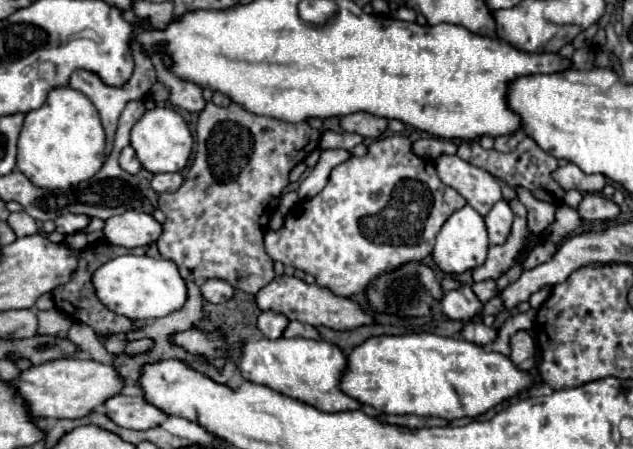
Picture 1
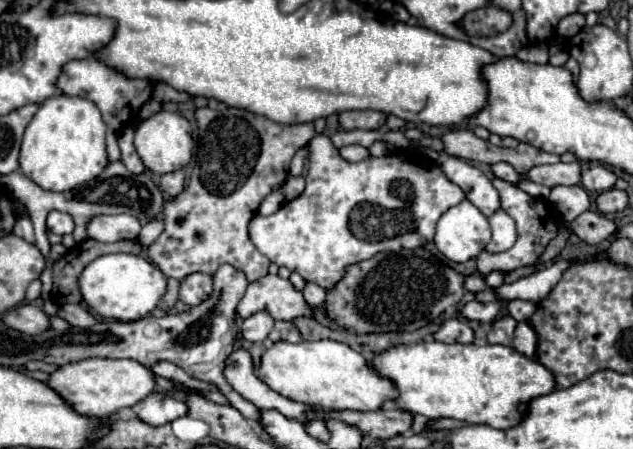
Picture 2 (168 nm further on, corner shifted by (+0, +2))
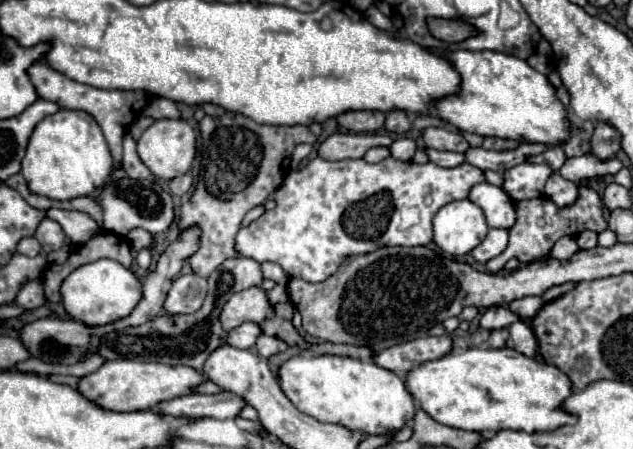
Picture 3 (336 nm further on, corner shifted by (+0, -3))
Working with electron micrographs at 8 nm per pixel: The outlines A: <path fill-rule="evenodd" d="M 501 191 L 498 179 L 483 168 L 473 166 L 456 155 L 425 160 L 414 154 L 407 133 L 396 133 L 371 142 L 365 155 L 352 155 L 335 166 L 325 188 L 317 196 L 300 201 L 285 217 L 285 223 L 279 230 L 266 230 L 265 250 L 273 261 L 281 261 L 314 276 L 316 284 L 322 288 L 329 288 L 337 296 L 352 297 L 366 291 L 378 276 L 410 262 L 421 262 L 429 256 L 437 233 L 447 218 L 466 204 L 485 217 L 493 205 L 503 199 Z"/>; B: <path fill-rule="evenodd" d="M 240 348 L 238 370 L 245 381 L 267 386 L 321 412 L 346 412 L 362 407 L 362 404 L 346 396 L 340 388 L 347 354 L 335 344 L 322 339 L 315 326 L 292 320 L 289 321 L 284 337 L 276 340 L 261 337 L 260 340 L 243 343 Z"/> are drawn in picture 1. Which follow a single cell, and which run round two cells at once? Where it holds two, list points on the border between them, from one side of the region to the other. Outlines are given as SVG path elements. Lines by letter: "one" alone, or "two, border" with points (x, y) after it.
A: two, border (434, 161), (433, 164), (438, 177), (446, 185), (452, 187), (467, 203)
B: two, border (284, 337), (300, 336), (321, 339)

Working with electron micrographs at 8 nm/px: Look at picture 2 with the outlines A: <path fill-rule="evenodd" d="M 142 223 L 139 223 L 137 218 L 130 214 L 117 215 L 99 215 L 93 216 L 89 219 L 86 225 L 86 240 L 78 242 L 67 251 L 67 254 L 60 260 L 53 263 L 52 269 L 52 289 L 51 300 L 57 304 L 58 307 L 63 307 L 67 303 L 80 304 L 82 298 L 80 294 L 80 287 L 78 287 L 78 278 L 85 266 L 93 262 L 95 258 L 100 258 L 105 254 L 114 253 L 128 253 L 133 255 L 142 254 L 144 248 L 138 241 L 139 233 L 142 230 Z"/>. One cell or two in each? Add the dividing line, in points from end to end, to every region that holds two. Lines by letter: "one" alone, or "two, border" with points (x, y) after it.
A: two, border (87, 238), (106, 242), (120, 239), (137, 239)

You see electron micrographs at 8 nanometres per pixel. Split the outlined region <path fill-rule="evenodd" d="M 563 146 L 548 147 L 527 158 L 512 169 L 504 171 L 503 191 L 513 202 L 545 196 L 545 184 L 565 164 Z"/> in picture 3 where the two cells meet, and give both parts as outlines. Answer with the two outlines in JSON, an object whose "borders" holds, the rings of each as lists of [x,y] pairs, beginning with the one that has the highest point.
{"borders":[[[[559,146],[548,147],[545,151],[538,153],[538,155],[530,156],[527,158],[527,162],[536,164],[547,163],[557,173],[567,159],[563,151],[563,146]]],[[[521,163],[504,171],[503,191],[513,202],[545,196],[545,184],[556,171],[547,163]]]]}

